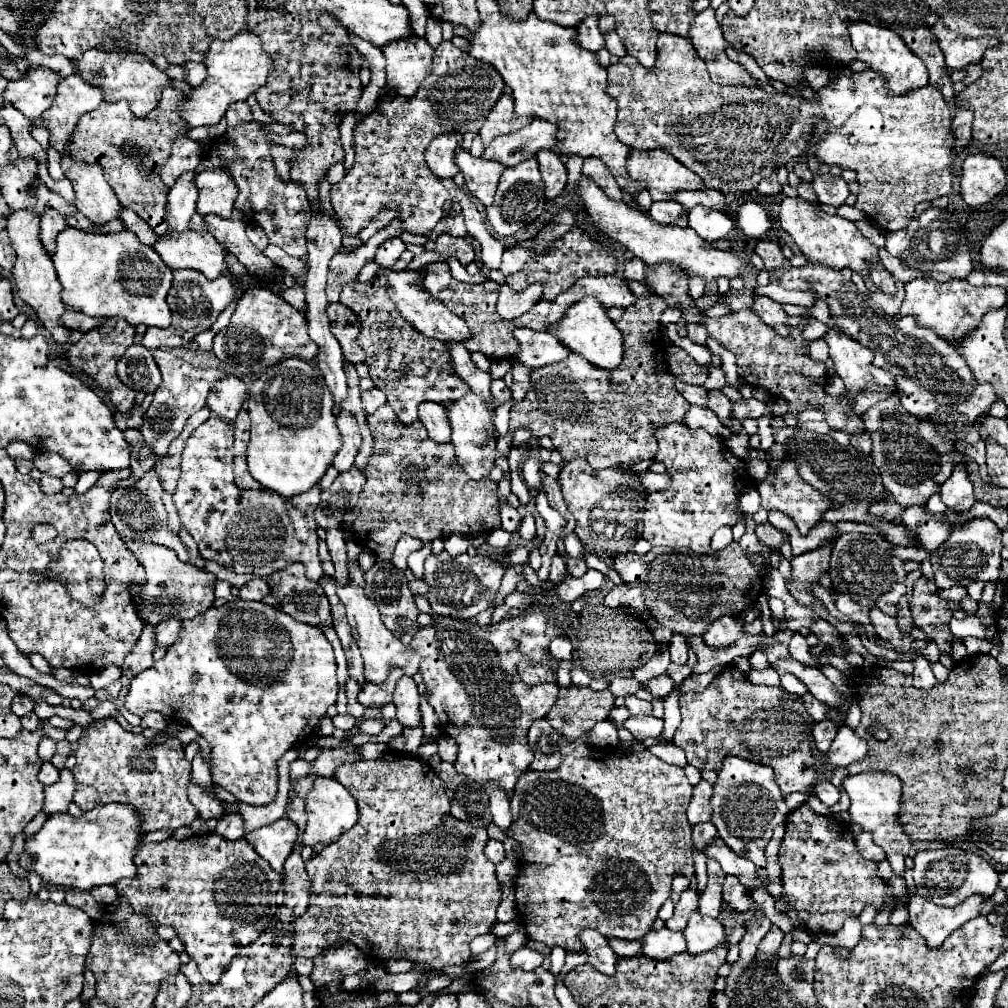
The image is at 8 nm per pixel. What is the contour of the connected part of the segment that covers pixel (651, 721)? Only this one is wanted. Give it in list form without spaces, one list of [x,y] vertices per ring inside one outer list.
[[[636,715],[636,717],[628,717],[624,721],[624,727],[630,729],[638,741],[644,741],[648,737],[658,737],[662,733],[664,719],[658,719],[654,715]]]

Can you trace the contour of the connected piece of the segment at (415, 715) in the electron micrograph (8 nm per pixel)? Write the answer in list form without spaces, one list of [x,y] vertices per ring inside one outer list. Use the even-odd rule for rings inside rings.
[[[402,677],[396,683],[396,691],[394,691],[394,705],[396,705],[396,719],[404,725],[404,727],[418,727],[422,725],[422,711],[418,705],[420,693],[418,687],[414,683],[412,677]]]

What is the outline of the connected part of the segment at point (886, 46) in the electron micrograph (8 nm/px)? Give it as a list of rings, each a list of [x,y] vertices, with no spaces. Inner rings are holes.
[[[854,23],[848,27],[848,33],[852,39],[852,47],[858,51],[858,59],[870,65],[870,69],[884,75],[888,87],[894,93],[904,95],[928,85],[928,71],[924,63],[912,51],[908,51],[906,43],[894,31],[884,31],[884,27],[876,27],[870,23]]]

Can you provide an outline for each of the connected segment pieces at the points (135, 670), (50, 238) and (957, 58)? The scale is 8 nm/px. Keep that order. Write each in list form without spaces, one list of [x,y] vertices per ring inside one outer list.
[[[144,625],[144,631],[142,631],[132,655],[128,655],[128,659],[124,661],[124,667],[122,667],[120,683],[124,687],[130,685],[132,677],[136,677],[140,671],[148,669],[154,663],[154,659],[152,659],[154,649],[156,649],[156,625]]]
[[[46,207],[44,215],[42,215],[42,227],[40,227],[40,239],[44,243],[44,247],[48,247],[48,253],[52,255],[54,253],[54,241],[56,241],[56,235],[60,231],[68,229],[68,223],[66,219],[54,211],[52,207]]]
[[[938,21],[932,27],[932,31],[938,37],[940,49],[942,49],[944,59],[946,59],[946,67],[950,71],[960,71],[964,65],[980,63],[984,51],[988,47],[998,45],[996,35],[986,35],[986,37],[978,37],[978,39],[970,39],[964,35],[958,37],[958,33],[950,31],[942,21]]]

